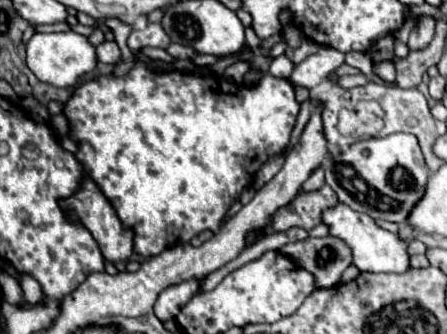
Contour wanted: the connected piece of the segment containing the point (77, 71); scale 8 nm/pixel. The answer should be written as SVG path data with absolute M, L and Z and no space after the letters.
M74 31L66 33L34 33L32 39L26 43L28 53L28 67L30 71L44 83L54 87L72 87L82 75L90 73L96 67L96 49L88 43L84 35Z

